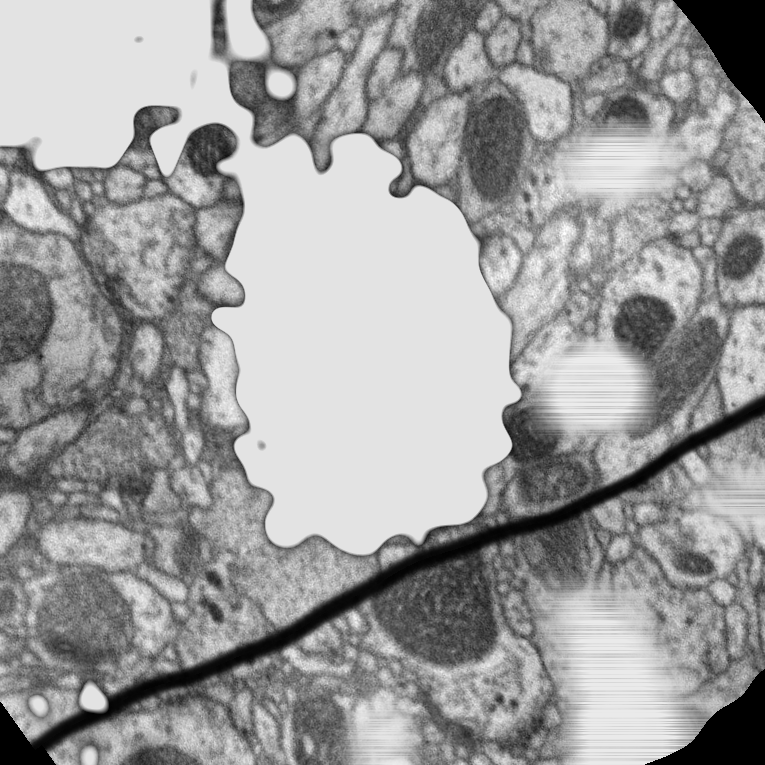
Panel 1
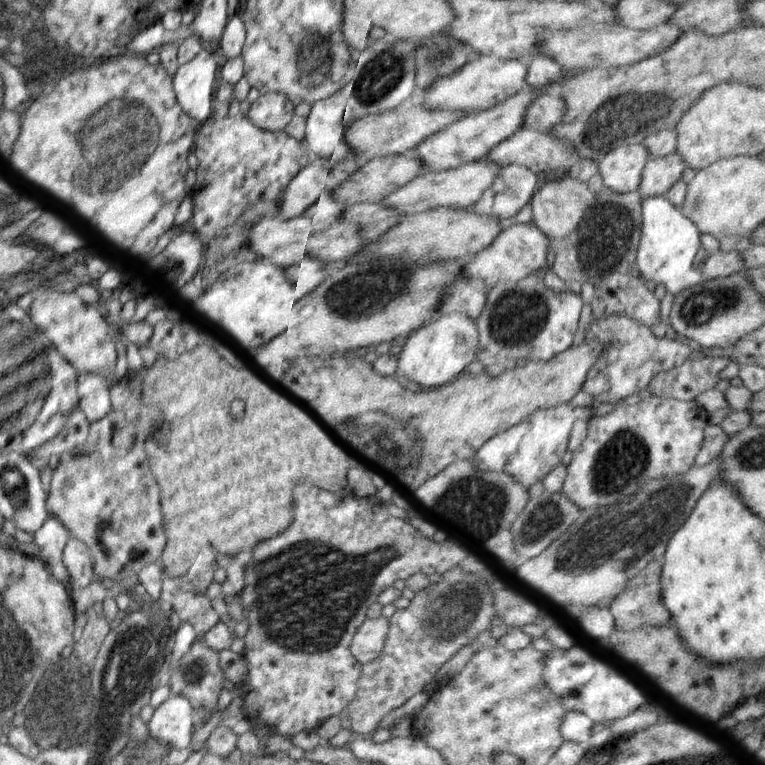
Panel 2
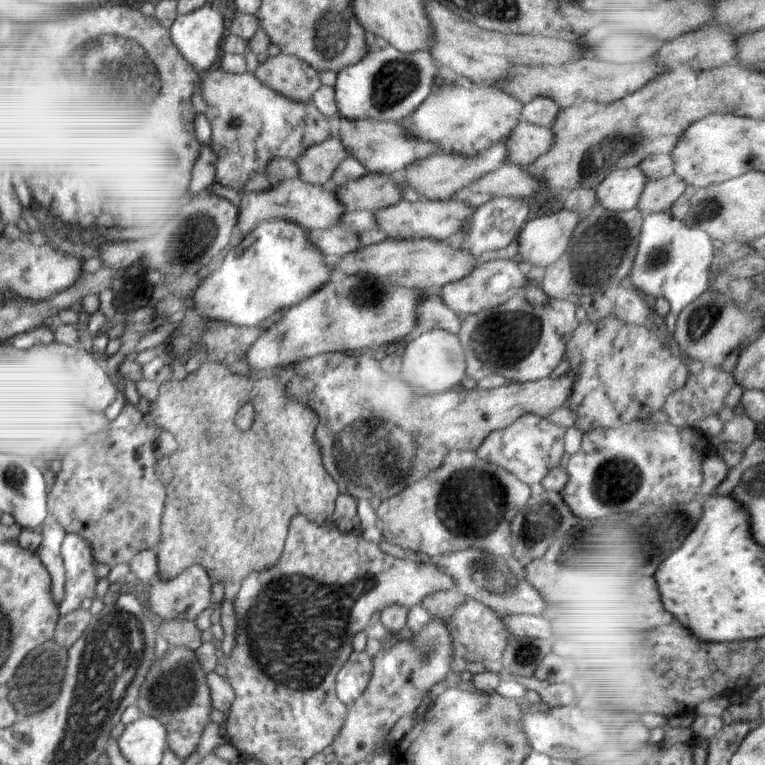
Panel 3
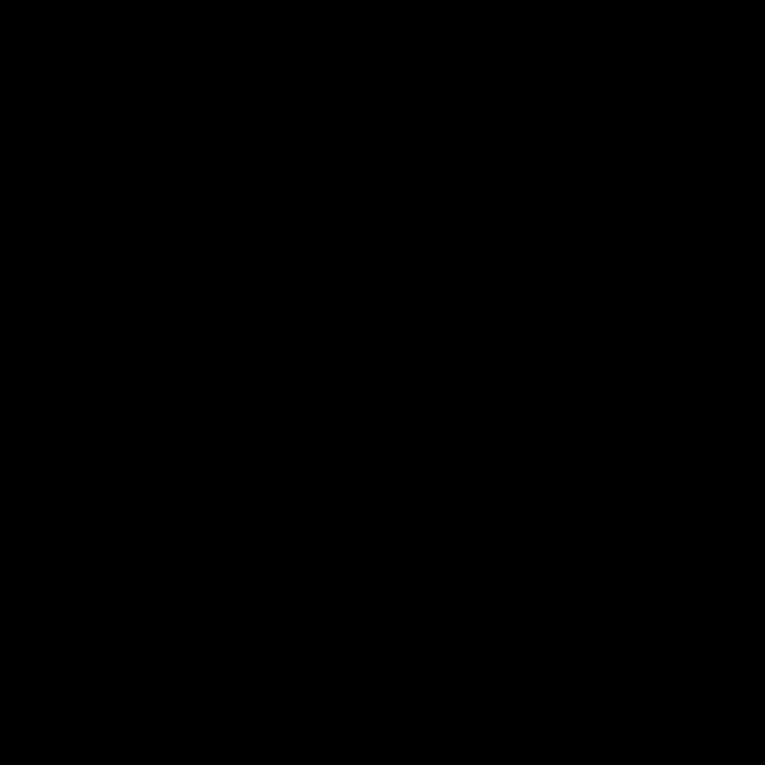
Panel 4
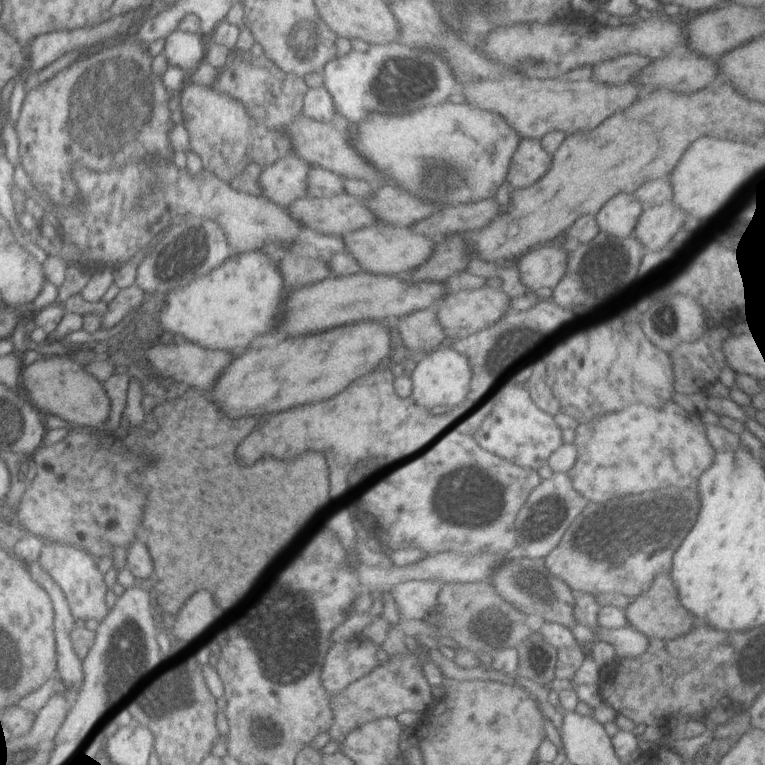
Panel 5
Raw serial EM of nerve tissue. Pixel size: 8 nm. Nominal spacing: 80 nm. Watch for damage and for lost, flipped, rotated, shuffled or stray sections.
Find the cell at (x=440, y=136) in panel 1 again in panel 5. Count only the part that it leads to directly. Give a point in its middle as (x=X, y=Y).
(x=546, y=266)

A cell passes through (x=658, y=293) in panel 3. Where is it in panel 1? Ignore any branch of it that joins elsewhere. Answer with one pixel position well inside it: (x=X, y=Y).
(x=547, y=103)

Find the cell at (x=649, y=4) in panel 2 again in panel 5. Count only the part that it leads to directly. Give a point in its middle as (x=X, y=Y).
(x=621, y=70)

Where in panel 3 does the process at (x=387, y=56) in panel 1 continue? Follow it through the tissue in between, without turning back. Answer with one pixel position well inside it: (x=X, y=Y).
(x=527, y=143)

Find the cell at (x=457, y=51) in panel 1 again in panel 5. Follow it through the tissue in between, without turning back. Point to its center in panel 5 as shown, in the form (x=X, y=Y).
(x=620, y=216)

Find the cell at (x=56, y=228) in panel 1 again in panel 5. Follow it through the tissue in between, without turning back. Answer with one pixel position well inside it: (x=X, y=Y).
(x=185, y=51)

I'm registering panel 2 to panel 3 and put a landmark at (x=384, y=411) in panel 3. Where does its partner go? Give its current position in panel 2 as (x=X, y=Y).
(x=374, y=417)

